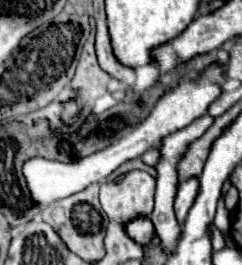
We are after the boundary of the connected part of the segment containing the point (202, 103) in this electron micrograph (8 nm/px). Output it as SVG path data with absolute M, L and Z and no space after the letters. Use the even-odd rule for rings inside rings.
M214 62L204 66L204 70L190 78L190 80L180 80L176 88L168 90L162 94L162 98L158 100L158 104L152 108L152 112L142 120L140 126L130 128L128 132L124 132L118 142L114 140L112 144L108 144L104 150L98 150L78 162L70 162L70 164L62 164L56 160L44 160L44 158L32 158L24 164L24 178L28 182L34 206L20 214L16 218L16 222L26 222L32 220L38 212L40 206L46 206L58 198L66 198L70 194L76 194L80 190L84 190L86 186L94 184L94 182L102 182L104 178L108 178L120 164L128 162L128 160L136 160L140 158L146 150L150 148L160 148L160 140L164 140L164 136L170 136L172 132L178 132L180 128L186 128L192 120L204 116L208 112L208 106L218 100L218 96L222 94L222 86L226 82L226 66L222 62Z

